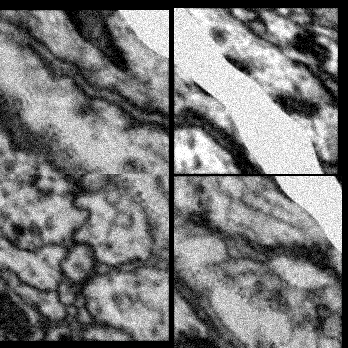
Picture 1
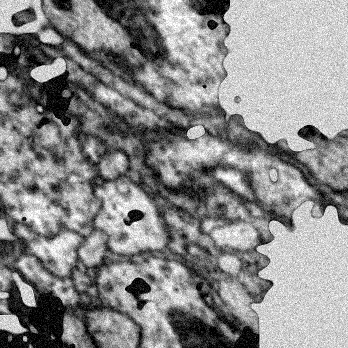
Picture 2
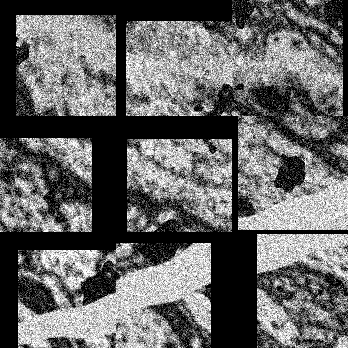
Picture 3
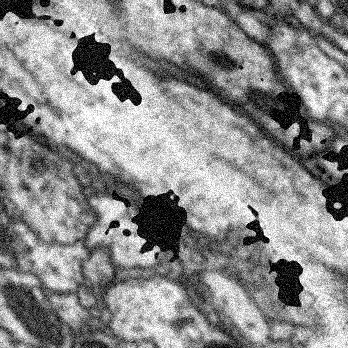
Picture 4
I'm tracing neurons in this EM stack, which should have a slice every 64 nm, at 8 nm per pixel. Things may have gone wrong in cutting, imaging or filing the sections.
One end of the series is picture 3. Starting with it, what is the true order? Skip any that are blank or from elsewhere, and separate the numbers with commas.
3, 4, 1, 2

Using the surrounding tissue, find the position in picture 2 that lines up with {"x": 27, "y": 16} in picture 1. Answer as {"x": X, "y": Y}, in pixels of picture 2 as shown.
{"x": 50, "y": 2}

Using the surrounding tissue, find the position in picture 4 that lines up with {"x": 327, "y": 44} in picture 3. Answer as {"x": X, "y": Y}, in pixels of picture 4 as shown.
{"x": 338, "y": 50}

